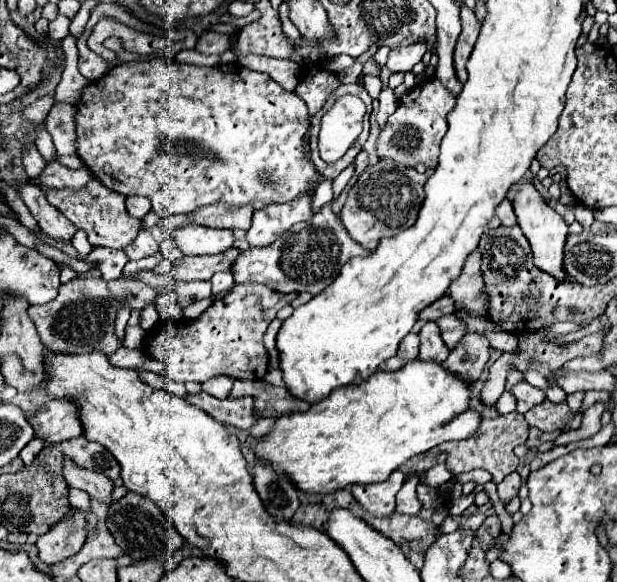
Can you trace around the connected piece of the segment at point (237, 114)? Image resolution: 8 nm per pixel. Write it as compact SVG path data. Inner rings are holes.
M161 59L151 61L131 61L125 63L111 73L103 75L101 79L89 83L83 89L81 101L77 103L77 135L79 145L77 153L81 161L87 165L87 169L109 189L121 193L121 195L143 195L149 197L153 203L153 211L161 217L177 215L177 213L191 213L197 207L211 205L211 203L225 203L227 207L241 207L251 205L253 209L263 209L271 203L285 203L291 201L303 193L307 193L315 183L319 183L319 173L315 171L313 163L307 159L307 153L303 149L303 135L309 127L309 111L301 97L297 97L291 91L285 91L279 83L275 83L267 73L245 69L237 63L229 65L215 65L215 67L197 67L197 65L183 65L183 63L165 63Z

